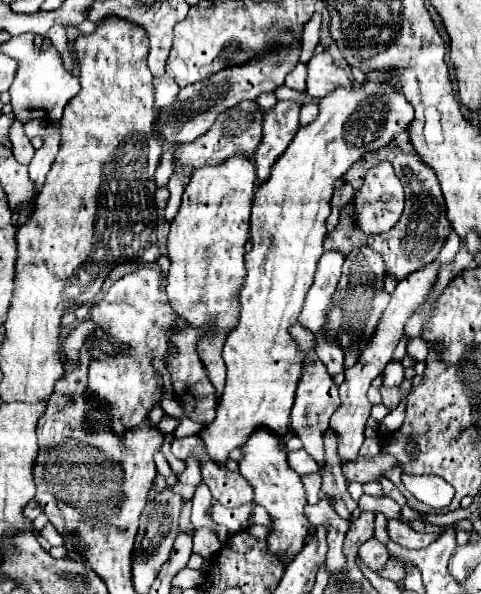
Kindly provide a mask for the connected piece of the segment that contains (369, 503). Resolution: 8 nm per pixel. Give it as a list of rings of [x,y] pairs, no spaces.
[[[361,494],[357,506],[359,506],[363,512],[367,512],[367,510],[371,510],[371,512],[381,512],[381,514],[385,514],[387,518],[401,520],[401,516],[399,516],[401,506],[399,506],[395,500],[387,498],[387,496],[367,496],[367,494]]]

